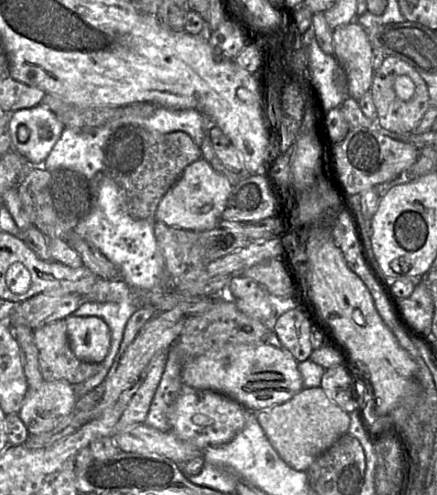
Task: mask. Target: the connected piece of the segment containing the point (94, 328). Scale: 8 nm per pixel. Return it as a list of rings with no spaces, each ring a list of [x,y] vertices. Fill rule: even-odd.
[[[68,316],[66,319],[70,348],[81,361],[101,363],[109,352],[111,332],[97,316]]]

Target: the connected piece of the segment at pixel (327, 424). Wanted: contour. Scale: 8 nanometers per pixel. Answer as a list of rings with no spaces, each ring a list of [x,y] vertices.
[[[321,387],[303,388],[286,402],[252,413],[255,413],[265,435],[279,456],[291,468],[298,471],[306,471],[321,453],[347,433],[350,426],[349,414],[336,405]]]

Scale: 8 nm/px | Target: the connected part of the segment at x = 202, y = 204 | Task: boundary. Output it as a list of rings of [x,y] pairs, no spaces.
[[[201,157],[183,170],[173,186],[161,198],[154,217],[157,222],[187,231],[211,230],[222,219],[231,189],[227,177],[216,172],[209,162]]]

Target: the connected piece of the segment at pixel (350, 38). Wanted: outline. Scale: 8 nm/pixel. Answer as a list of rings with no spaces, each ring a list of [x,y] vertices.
[[[352,21],[333,30],[334,56],[347,80],[347,96],[359,100],[373,81],[372,45],[366,30]]]

